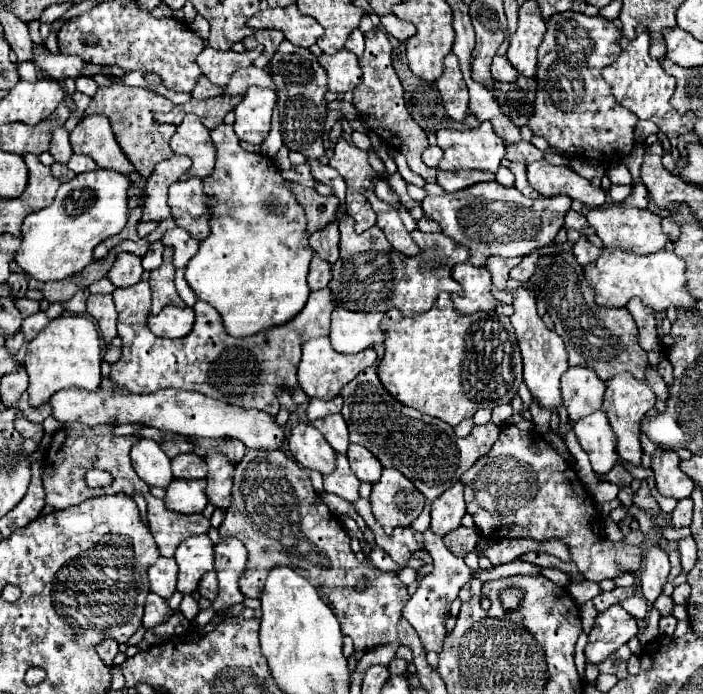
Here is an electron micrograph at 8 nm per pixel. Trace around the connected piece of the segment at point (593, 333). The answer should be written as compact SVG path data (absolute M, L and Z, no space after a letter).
M571 252L539 258L537 270L529 280L535 298L547 302L547 312L555 322L555 332L563 338L569 352L569 366L587 366L597 372L601 380L609 380L621 372L631 372L637 380L645 382L645 370L651 366L647 352L639 346L637 326L627 308L601 308L595 306L595 296L585 284L583 266L577 264Z

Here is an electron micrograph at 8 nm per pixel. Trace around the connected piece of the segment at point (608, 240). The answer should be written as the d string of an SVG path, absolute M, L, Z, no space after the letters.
M611 204L603 208L591 208L587 212L587 222L595 228L605 248L619 248L635 254L651 254L665 248L667 244L667 234L661 228L661 216L653 214L651 210L641 210L625 204Z

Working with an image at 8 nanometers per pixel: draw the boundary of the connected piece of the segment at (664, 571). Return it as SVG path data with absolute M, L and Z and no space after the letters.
M651 546L643 560L643 572L641 572L641 590L649 604L653 604L667 582L669 576L669 558L667 552L659 546Z

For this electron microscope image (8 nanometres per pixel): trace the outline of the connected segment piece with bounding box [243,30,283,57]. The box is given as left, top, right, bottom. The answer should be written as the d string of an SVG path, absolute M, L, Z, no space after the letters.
M257 30L253 36L245 38L243 44L245 48L255 48L255 46L263 46L266 55L273 56L275 54L275 46L279 46L279 42L283 40L281 34L272 32L272 30Z

